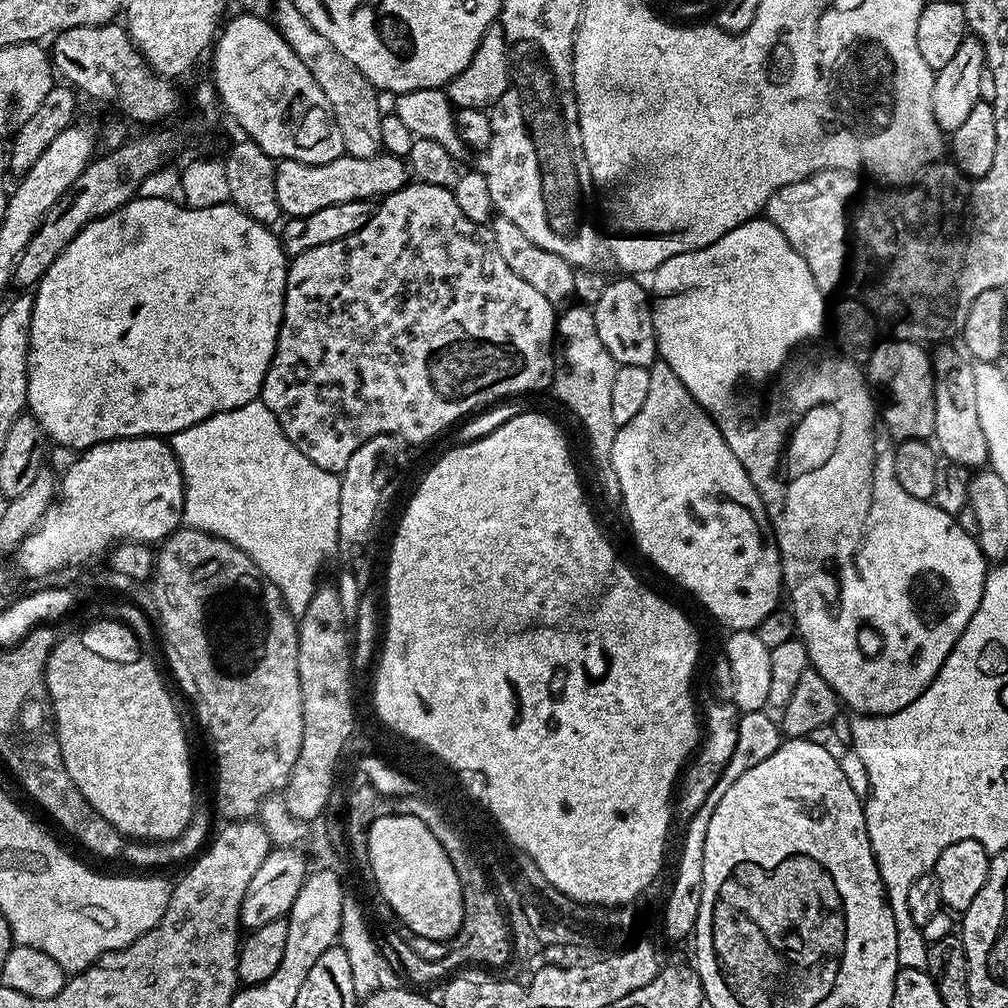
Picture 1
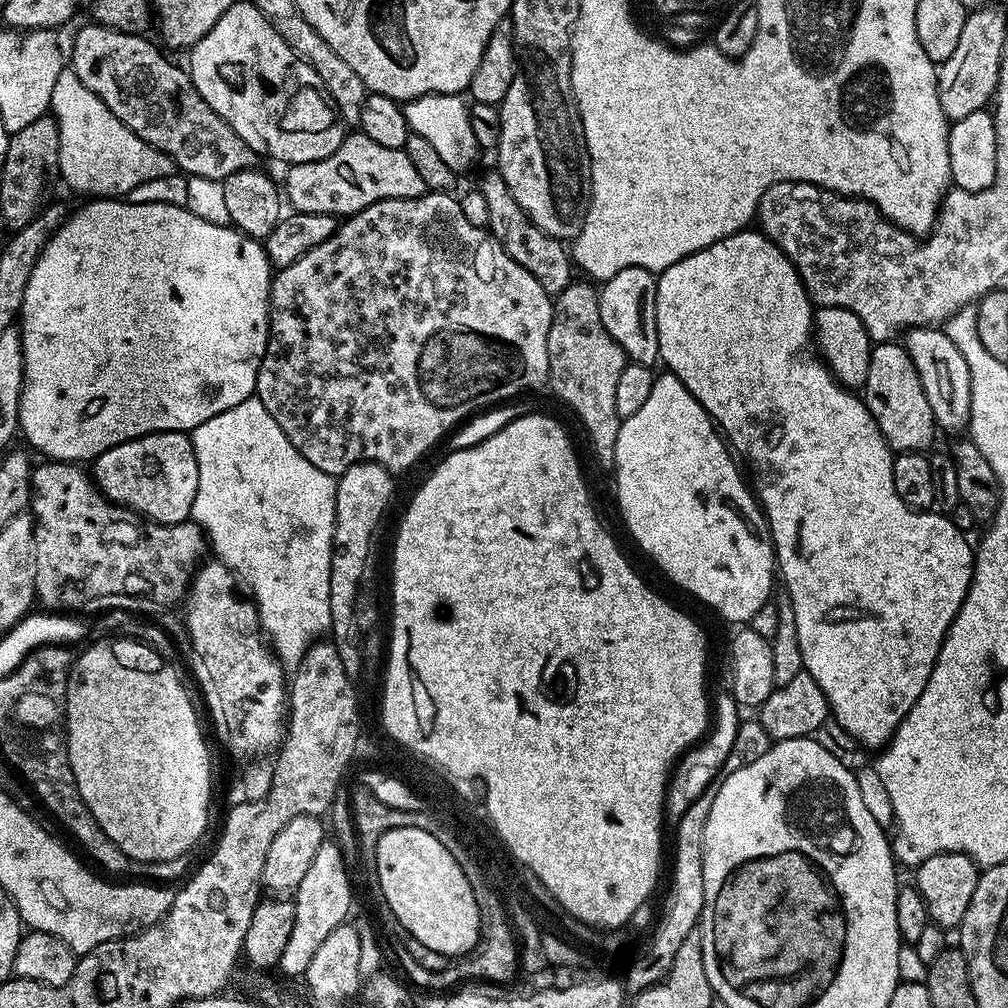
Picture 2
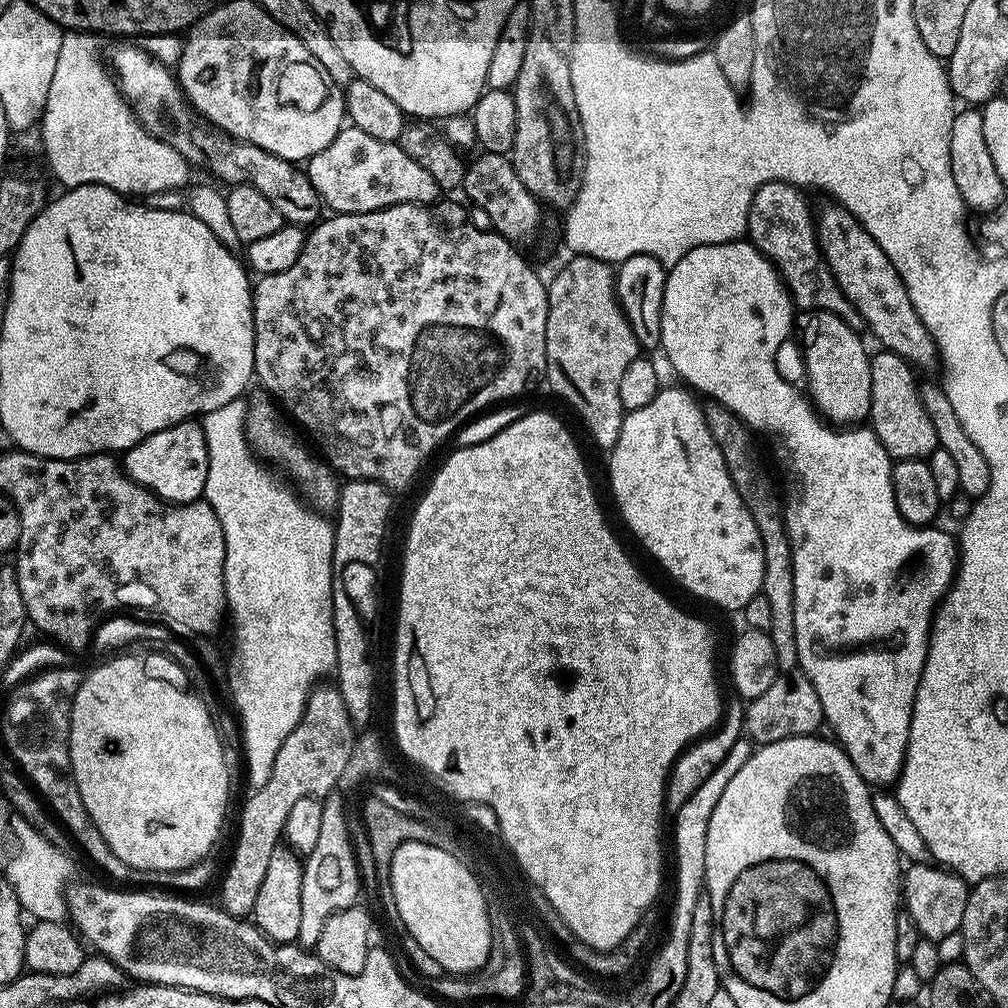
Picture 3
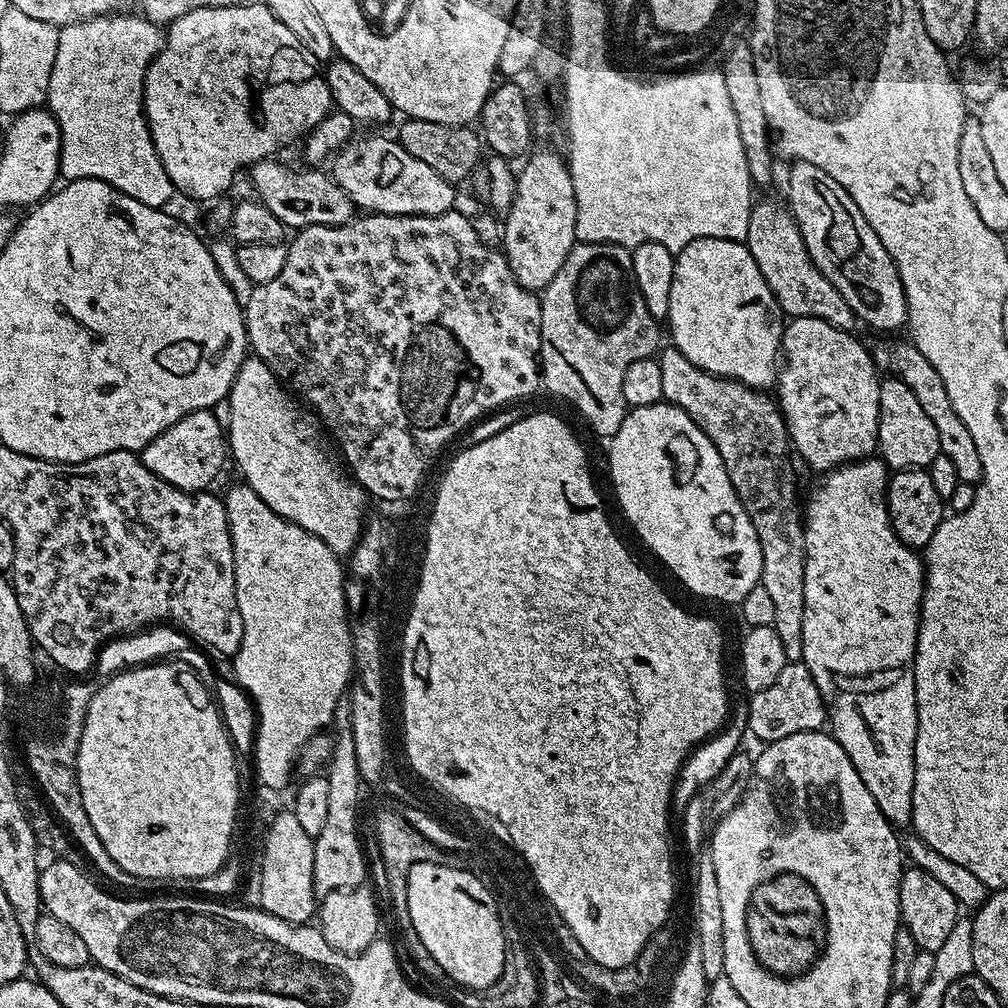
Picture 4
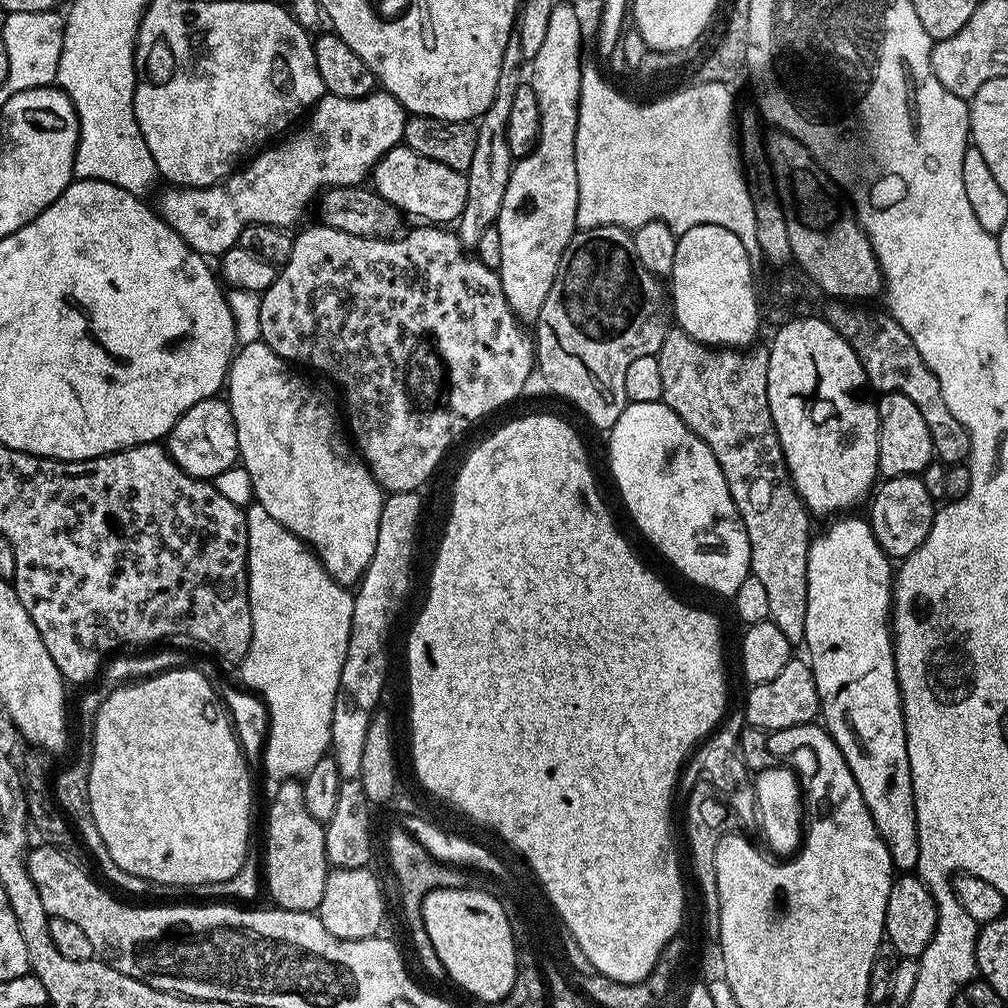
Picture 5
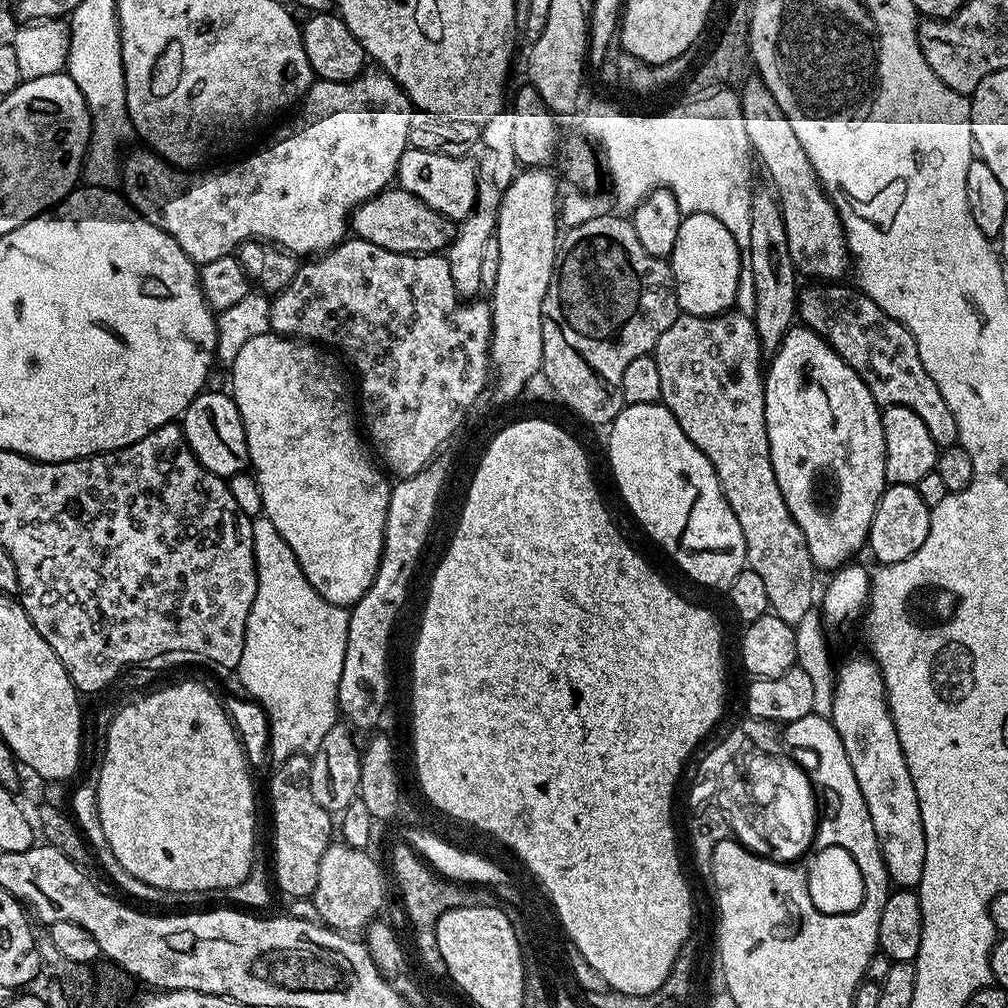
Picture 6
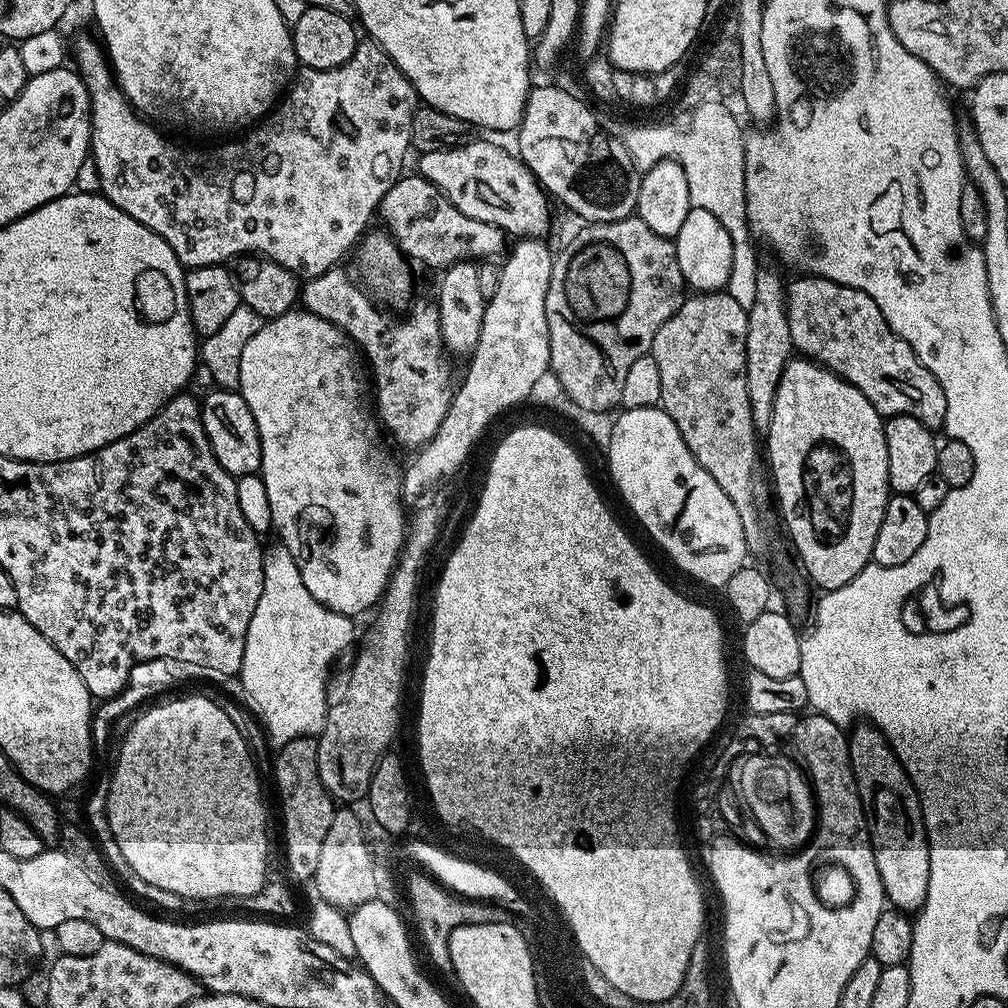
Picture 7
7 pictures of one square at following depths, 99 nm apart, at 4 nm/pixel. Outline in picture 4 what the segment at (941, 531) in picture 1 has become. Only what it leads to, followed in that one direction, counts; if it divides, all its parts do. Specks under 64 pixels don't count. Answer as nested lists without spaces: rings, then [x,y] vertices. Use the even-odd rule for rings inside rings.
[[[698,238],[690,242],[681,252],[675,253],[676,265],[674,266],[674,278],[670,286],[670,302],[668,303],[668,314],[666,317],[666,328],[672,331],[671,343],[686,356],[694,366],[706,370],[715,376],[725,376],[727,380],[738,380],[748,388],[757,390],[768,390],[777,383],[778,380],[778,353],[782,348],[784,339],[784,326],[786,317],[780,311],[778,302],[774,294],[770,294],[770,286],[762,278],[762,270],[758,270],[758,262],[754,262],[754,254],[750,254],[747,244],[739,240],[727,240],[726,238]],[[865,458],[850,464],[845,464],[839,468],[833,468],[831,472],[823,477],[824,480],[812,492],[812,501],[806,504],[802,512],[804,522],[804,581],[806,582],[806,610],[802,614],[802,662],[810,670],[810,674],[814,678],[814,682],[818,686],[818,690],[824,699],[824,707],[826,709],[827,719],[830,721],[831,735],[835,736],[836,741],[842,746],[842,750],[846,750],[846,754],[850,758],[850,762],[854,766],[854,770],[858,770],[858,778],[862,778],[862,782],[866,786],[866,790],[870,790],[870,794],[876,803],[876,811],[881,812],[888,823],[893,826],[911,825],[912,822],[912,790],[914,776],[914,742],[916,741],[916,727],[918,726],[918,714],[916,713],[916,683],[914,682],[914,666],[912,660],[916,657],[916,639],[918,638],[918,626],[920,625],[920,603],[922,602],[922,594],[924,593],[924,562],[918,555],[917,549],[907,548],[905,544],[894,534],[894,530],[890,526],[890,518],[888,517],[888,507],[886,506],[886,494],[888,493],[888,477],[890,469],[883,460],[879,458]]]

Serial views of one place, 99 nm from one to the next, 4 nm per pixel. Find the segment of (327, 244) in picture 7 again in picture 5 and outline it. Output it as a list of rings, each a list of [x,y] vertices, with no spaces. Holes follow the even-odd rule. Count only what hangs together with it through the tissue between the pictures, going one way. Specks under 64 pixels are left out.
[[[374,90],[369,96],[357,100],[326,94],[311,109],[305,128],[298,129],[293,136],[285,135],[276,142],[281,144],[273,143],[265,147],[259,154],[253,155],[243,167],[232,172],[227,179],[208,188],[165,187],[165,192],[160,196],[160,204],[158,203],[160,218],[205,258],[219,257],[226,250],[237,247],[242,230],[251,224],[269,224],[275,228],[291,229],[291,224],[301,223],[299,220],[303,218],[308,203],[311,200],[313,203],[325,188],[363,185],[371,177],[376,163],[391,148],[397,147],[403,141],[405,119],[404,107],[383,90]]]

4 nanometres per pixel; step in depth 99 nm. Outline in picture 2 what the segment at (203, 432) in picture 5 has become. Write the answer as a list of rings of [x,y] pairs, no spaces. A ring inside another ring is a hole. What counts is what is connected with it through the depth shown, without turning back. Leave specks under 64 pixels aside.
[[[151,432],[122,442],[95,457],[94,479],[97,488],[115,504],[139,512],[156,524],[183,524],[191,517],[194,494],[198,494],[198,458],[194,458],[192,437],[187,432]]]

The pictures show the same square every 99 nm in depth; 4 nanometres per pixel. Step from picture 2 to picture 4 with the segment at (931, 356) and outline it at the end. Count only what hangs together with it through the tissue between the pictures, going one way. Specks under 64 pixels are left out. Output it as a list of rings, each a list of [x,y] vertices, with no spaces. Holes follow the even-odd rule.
[[[811,159],[800,160],[788,172],[788,200],[786,207],[792,211],[794,222],[802,234],[802,242],[806,242],[808,257],[818,266],[818,270],[846,298],[846,306],[856,316],[861,325],[869,324],[876,334],[896,334],[908,322],[908,303],[902,286],[902,278],[898,274],[896,264],[890,258],[886,246],[874,234],[870,222],[862,218],[862,210],[850,198],[850,194],[824,168],[820,168]]]

